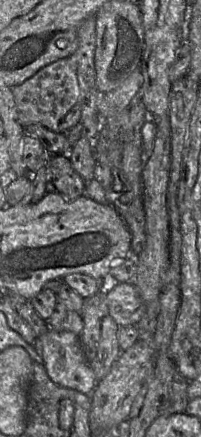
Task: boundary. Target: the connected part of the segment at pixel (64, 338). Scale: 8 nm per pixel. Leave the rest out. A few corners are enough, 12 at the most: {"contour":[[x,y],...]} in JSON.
{"contour":[[80,336],[37,339],[51,380],[91,395],[98,381]]}

